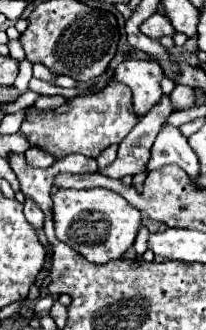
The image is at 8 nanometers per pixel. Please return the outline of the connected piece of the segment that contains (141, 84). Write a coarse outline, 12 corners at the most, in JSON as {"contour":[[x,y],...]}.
{"contour":[[127,59],[115,79],[133,91],[137,115],[163,97],[157,61]]}

